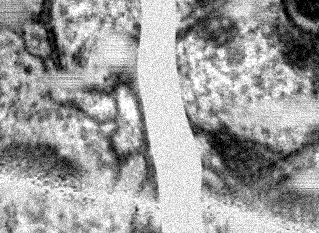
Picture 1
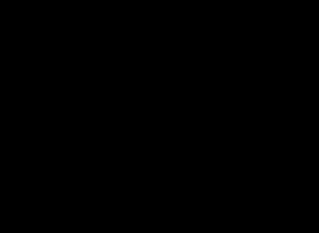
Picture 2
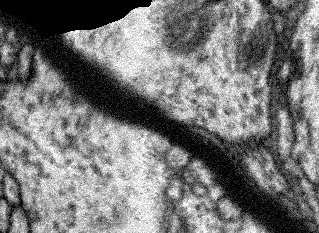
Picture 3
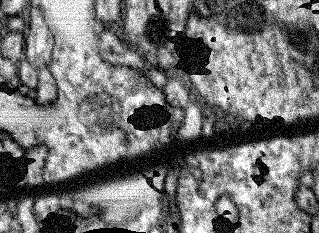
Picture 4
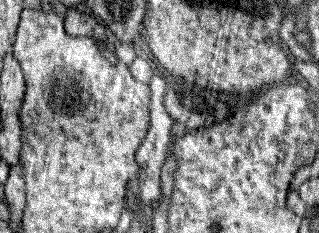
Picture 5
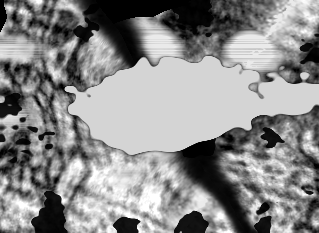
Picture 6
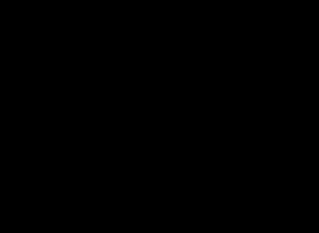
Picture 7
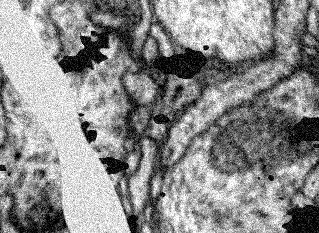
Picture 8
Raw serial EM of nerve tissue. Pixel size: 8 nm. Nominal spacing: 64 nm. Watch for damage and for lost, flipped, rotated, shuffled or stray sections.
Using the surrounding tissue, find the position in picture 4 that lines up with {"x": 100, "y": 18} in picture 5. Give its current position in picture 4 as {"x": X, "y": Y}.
{"x": 138, "y": 43}

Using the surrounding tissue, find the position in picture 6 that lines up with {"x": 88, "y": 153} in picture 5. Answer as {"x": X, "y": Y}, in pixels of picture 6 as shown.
{"x": 149, "y": 163}

